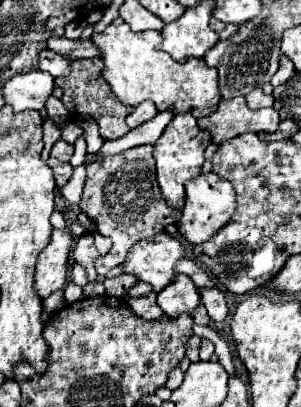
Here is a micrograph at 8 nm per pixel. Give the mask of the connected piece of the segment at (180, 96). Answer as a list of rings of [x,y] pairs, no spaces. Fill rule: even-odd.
[[[126,23],[108,25],[104,33],[94,35],[92,41],[104,51],[102,59],[106,63],[106,81],[110,83],[114,95],[130,107],[138,107],[142,101],[152,101],[158,111],[190,111],[196,119],[208,117],[218,109],[222,101],[218,89],[218,71],[208,67],[203,58],[188,57],[185,63],[174,61],[168,53],[160,49],[162,35],[158,31],[134,33]]]

